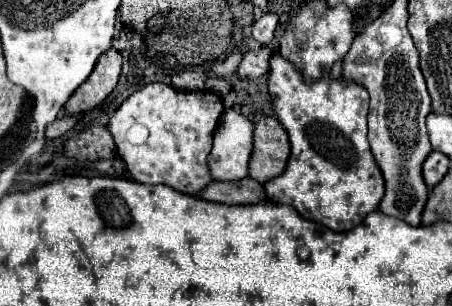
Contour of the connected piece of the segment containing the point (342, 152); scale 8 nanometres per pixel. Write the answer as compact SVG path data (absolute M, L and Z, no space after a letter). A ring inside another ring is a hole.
M273 54L269 92L275 92L277 118L291 138L291 158L285 172L265 184L267 196L279 204L295 206L301 216L335 232L347 232L361 224L369 212L379 210L385 180L367 142L369 94L365 88L331 80L329 74L319 82L305 84L293 64Z

